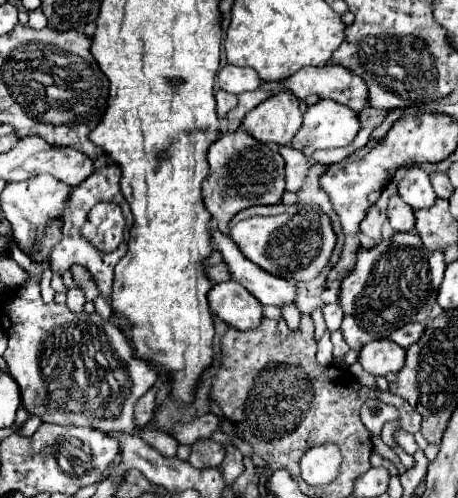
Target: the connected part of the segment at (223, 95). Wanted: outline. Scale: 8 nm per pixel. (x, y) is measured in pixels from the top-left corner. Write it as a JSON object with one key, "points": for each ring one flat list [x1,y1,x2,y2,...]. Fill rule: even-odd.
{"points":[[218,89,218,91,214,93,214,97,216,97,216,103,218,103,218,117,220,117,220,119,224,119,226,113,228,113,230,109,234,109,234,105,238,103,238,97,236,97,236,95,230,95,230,93,222,91,222,89]]}

